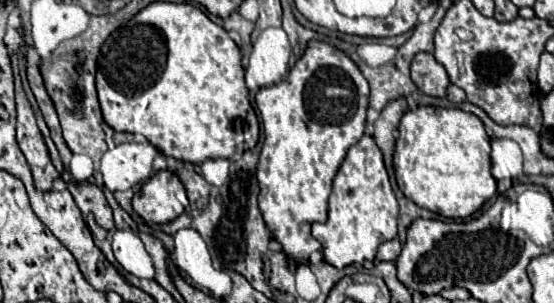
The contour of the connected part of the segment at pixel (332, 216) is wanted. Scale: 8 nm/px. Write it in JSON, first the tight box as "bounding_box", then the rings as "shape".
{"bounding_box":[313,134,399,268],"shape":[[[363,134],[363,138],[353,144],[335,176],[333,192],[329,196],[329,218],[325,224],[313,224],[313,236],[323,244],[325,262],[329,262],[335,268],[345,268],[349,264],[363,264],[365,260],[373,260],[377,254],[379,244],[397,238],[397,214],[399,206],[395,200],[395,194],[389,184],[389,176],[383,164],[383,156],[379,146],[369,134]]]}

